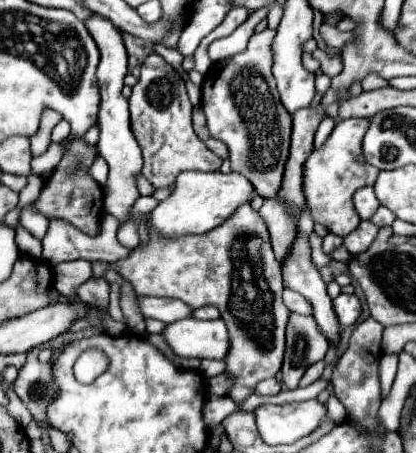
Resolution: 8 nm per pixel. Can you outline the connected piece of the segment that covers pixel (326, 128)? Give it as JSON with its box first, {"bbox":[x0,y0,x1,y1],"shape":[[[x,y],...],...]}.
{"bbox":[315,116,335,148],"shape":[[[327,116],[327,118],[319,124],[319,128],[317,128],[317,134],[315,134],[315,148],[319,148],[319,146],[325,142],[325,138],[331,134],[333,128],[335,128],[335,120]]]}

